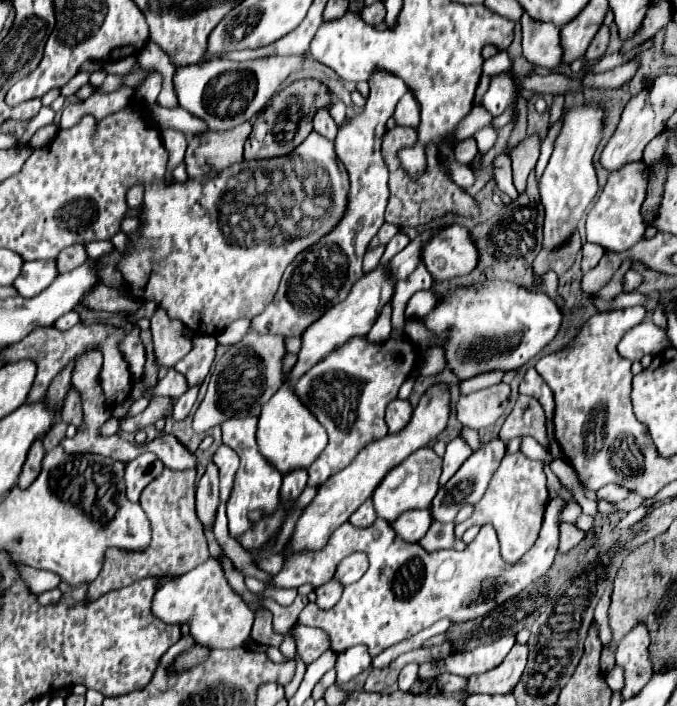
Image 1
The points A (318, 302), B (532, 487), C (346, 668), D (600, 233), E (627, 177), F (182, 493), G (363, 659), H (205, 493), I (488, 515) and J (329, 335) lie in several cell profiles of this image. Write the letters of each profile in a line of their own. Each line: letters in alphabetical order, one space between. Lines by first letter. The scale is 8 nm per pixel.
A
B I
C G
D E
F
H
J

